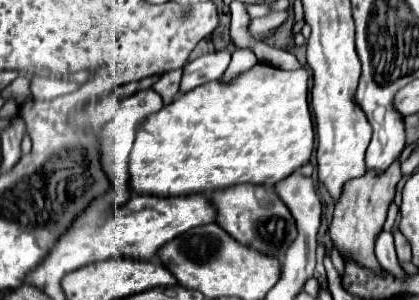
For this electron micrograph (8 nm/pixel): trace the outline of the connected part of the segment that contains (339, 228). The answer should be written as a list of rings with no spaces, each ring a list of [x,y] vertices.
[[[399,162],[391,164],[389,170],[385,170],[383,174],[375,176],[373,172],[367,172],[361,178],[349,180],[343,188],[343,194],[339,198],[339,202],[335,204],[335,212],[333,212],[333,222],[329,226],[329,234],[331,234],[331,242],[333,248],[339,250],[341,258],[343,256],[353,256],[353,260],[357,260],[357,264],[371,268],[373,272],[377,272],[377,276],[387,276],[387,272],[381,268],[381,264],[375,258],[375,240],[383,230],[383,222],[387,218],[387,208],[389,202],[395,196],[395,186],[401,180],[401,170],[399,170]]]

